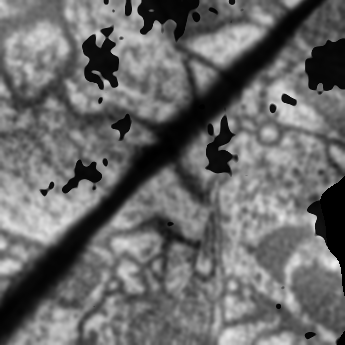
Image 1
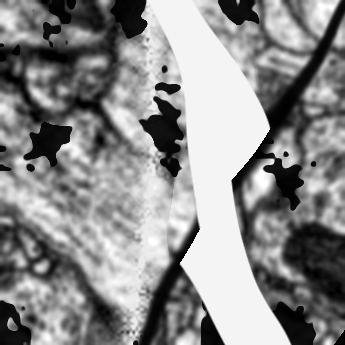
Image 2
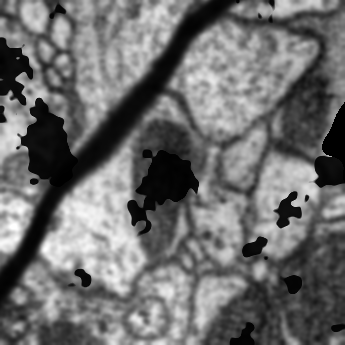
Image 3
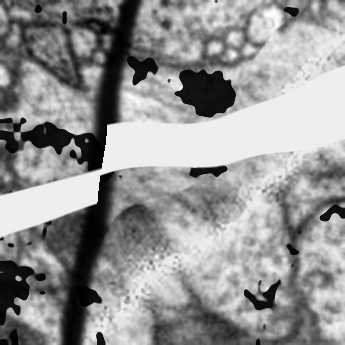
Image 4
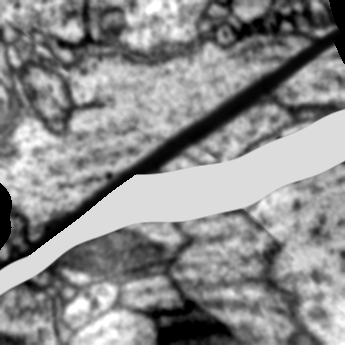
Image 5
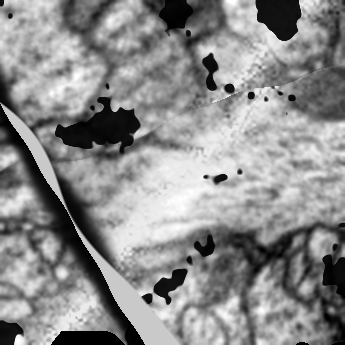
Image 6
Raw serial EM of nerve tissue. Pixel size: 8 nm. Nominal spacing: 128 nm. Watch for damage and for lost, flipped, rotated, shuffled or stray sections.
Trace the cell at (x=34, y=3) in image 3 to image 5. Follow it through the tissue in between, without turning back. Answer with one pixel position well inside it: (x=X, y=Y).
(x=247, y=5)

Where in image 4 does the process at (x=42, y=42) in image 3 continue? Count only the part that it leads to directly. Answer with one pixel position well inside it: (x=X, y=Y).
(x=235, y=37)

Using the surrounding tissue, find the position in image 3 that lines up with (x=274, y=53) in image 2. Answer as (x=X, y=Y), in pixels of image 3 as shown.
(x=218, y=137)

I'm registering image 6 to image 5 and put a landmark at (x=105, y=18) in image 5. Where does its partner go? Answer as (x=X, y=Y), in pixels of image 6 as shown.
(x=221, y=288)

